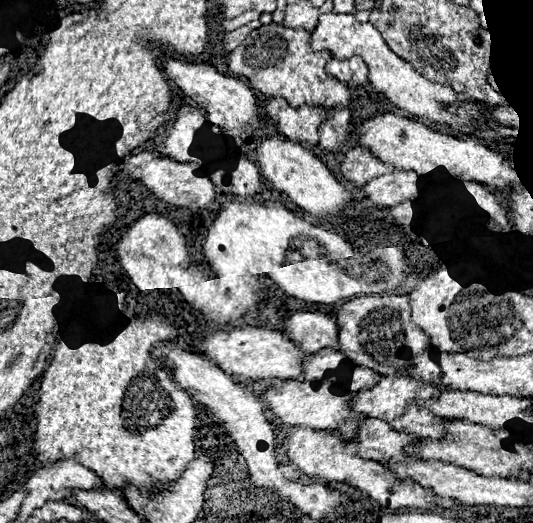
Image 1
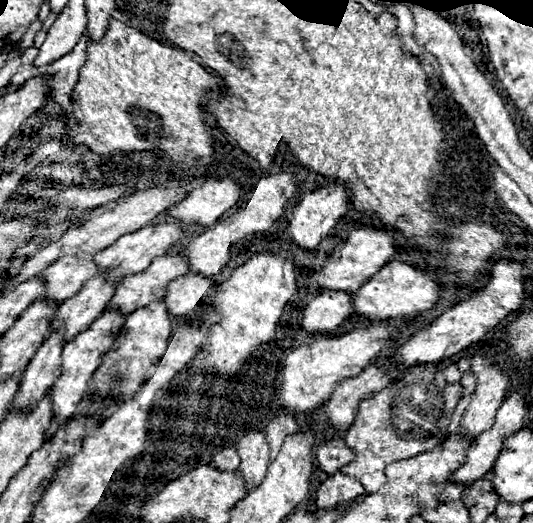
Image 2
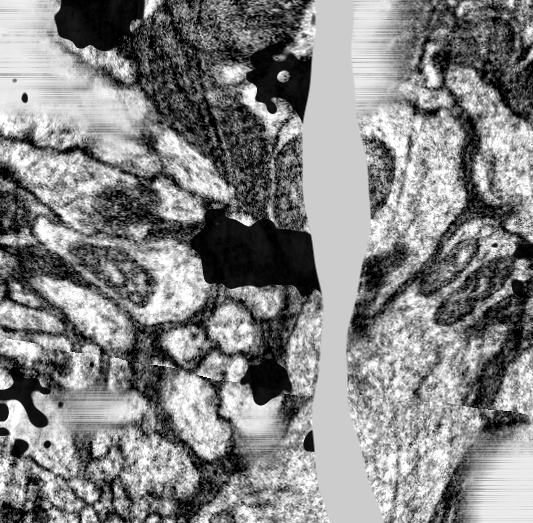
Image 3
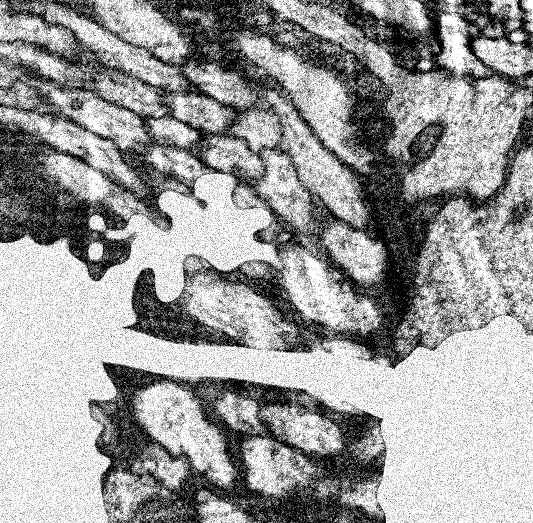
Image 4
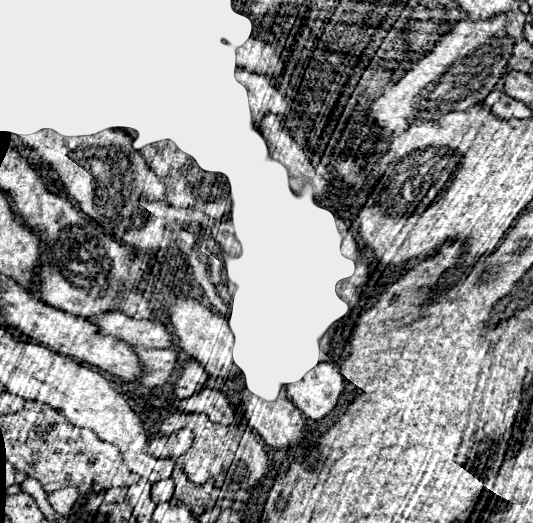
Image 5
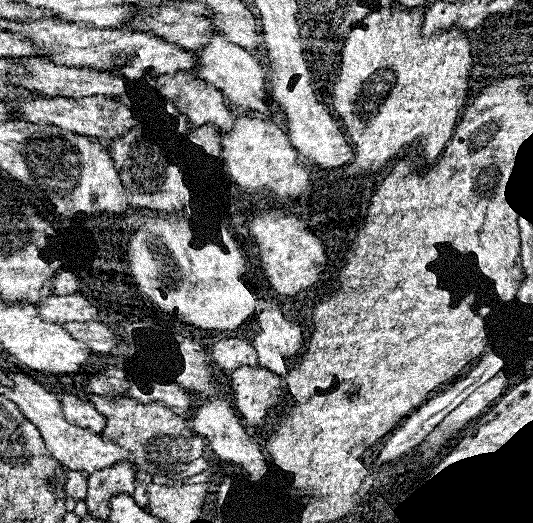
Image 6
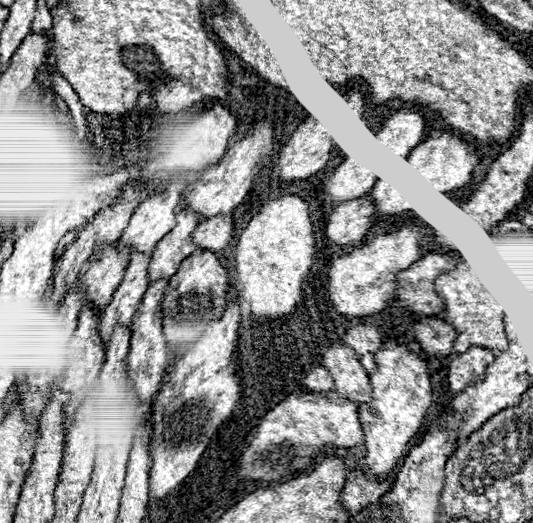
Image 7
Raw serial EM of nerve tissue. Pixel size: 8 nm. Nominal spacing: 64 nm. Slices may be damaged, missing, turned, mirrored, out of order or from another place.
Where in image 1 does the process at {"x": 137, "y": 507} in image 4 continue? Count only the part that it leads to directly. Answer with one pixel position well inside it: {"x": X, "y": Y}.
{"x": 276, "y": 61}

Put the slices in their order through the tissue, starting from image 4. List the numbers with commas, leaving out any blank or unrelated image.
4, 2, 7, 6, 1, 5, 3

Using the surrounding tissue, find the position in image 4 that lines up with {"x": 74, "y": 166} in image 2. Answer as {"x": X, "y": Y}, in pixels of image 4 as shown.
{"x": 360, "y": 85}

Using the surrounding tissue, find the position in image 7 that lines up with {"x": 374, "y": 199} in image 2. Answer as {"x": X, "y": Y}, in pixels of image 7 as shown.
{"x": 396, "y": 72}

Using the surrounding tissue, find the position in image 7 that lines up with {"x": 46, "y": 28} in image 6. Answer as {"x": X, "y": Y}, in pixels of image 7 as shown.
{"x": 61, "y": 424}

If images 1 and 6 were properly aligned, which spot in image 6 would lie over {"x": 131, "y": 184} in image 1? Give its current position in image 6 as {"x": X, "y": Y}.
{"x": 291, "y": 321}

